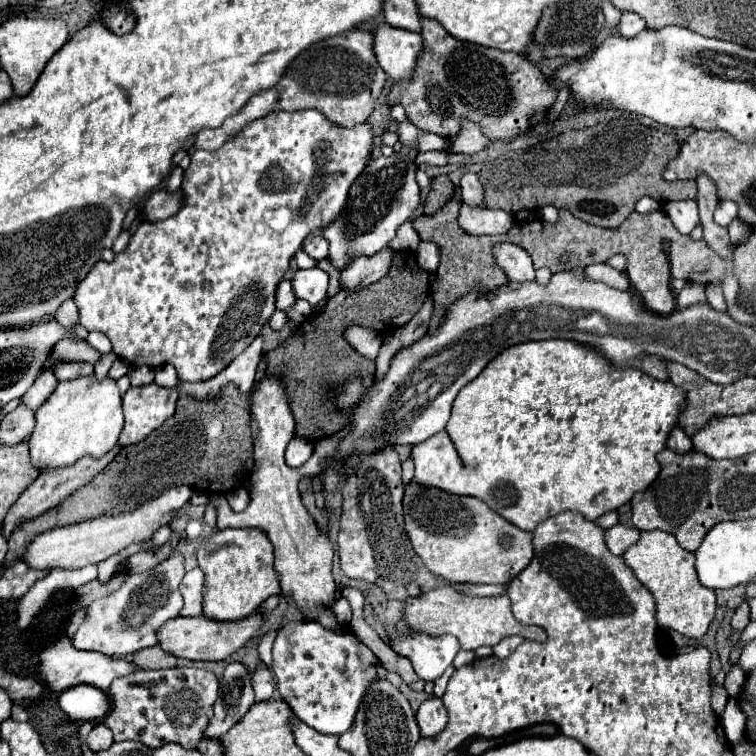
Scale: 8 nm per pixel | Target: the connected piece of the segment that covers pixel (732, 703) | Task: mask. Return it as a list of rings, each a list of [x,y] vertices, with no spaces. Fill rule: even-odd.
[[[730,697],[730,701],[726,703],[726,709],[720,717],[720,723],[724,727],[724,733],[728,737],[730,743],[738,743],[744,739],[744,727],[746,727],[746,717],[742,713],[742,709],[738,707],[738,701]]]

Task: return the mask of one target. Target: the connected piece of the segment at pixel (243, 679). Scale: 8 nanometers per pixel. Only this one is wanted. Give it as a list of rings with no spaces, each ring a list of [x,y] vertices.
[[[230,663],[224,671],[224,681],[220,683],[220,693],[214,703],[214,717],[210,719],[204,737],[222,737],[244,717],[252,703],[254,699],[250,699],[250,671],[246,671],[242,663]]]

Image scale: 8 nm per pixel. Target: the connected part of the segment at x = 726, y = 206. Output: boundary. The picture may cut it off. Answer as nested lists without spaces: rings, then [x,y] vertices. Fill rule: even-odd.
[[[720,201],[714,211],[714,221],[720,227],[728,227],[730,221],[736,219],[736,211],[738,211],[738,205],[734,205],[732,201]]]

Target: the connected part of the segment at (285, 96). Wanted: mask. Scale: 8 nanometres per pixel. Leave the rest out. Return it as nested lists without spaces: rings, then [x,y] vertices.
[[[350,29],[346,35],[334,35],[330,39],[322,39],[322,43],[314,43],[314,47],[308,47],[308,51],[302,51],[294,63],[286,69],[286,75],[270,87],[270,91],[260,91],[246,103],[244,111],[238,111],[238,115],[232,115],[222,123],[218,129],[206,129],[202,131],[194,147],[214,151],[220,149],[222,143],[228,139],[234,139],[250,121],[260,119],[266,113],[274,111],[300,111],[300,109],[316,109],[336,127],[354,127],[358,123],[364,123],[370,113],[374,111],[374,105],[378,101],[378,95],[382,93],[386,83],[386,73],[382,67],[378,67],[378,61],[372,51],[372,37],[364,29]]]

